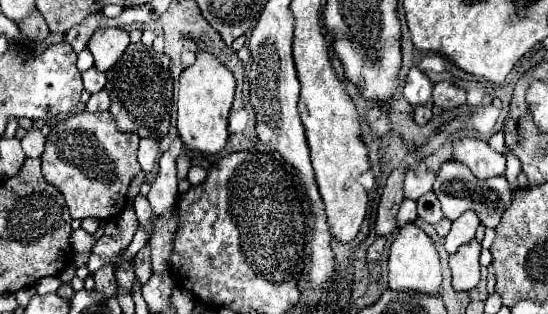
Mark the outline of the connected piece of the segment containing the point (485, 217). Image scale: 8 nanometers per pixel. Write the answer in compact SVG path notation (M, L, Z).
M446 161L440 167L438 179L434 183L434 193L438 195L440 203L442 203L442 211L444 217L448 217L450 221L458 219L464 211L472 209L478 213L480 221L484 227L496 227L502 219L502 213L506 211L506 207L512 201L512 189L510 183L504 177L492 177L492 179L476 179L472 175L472 171L468 167L464 167L458 161Z

